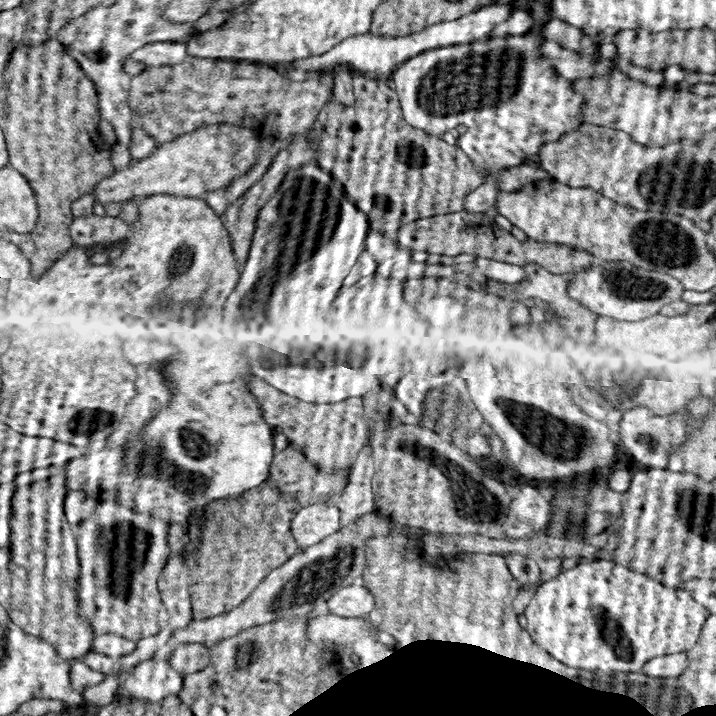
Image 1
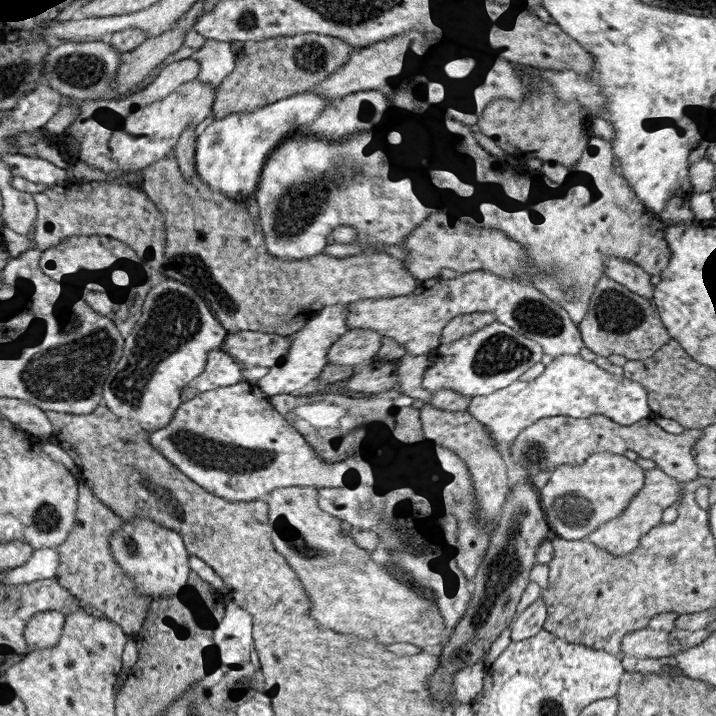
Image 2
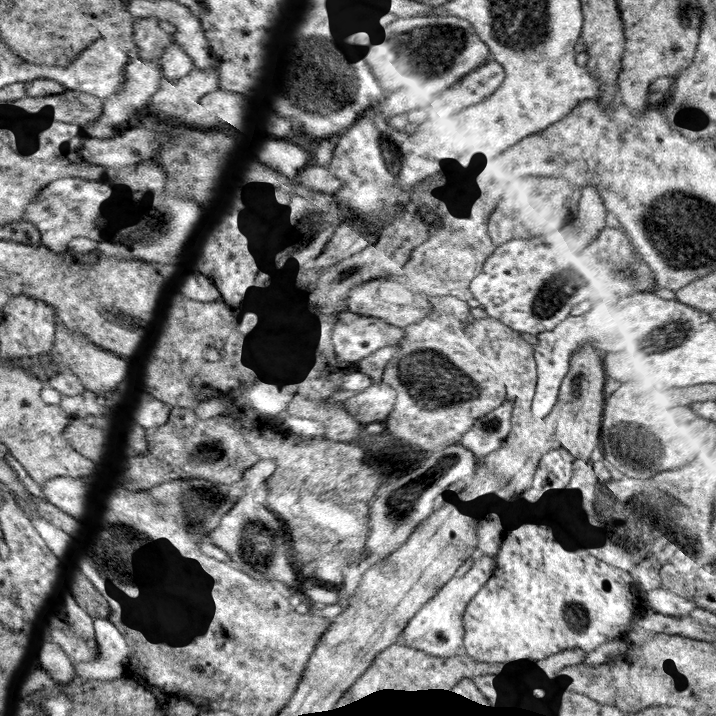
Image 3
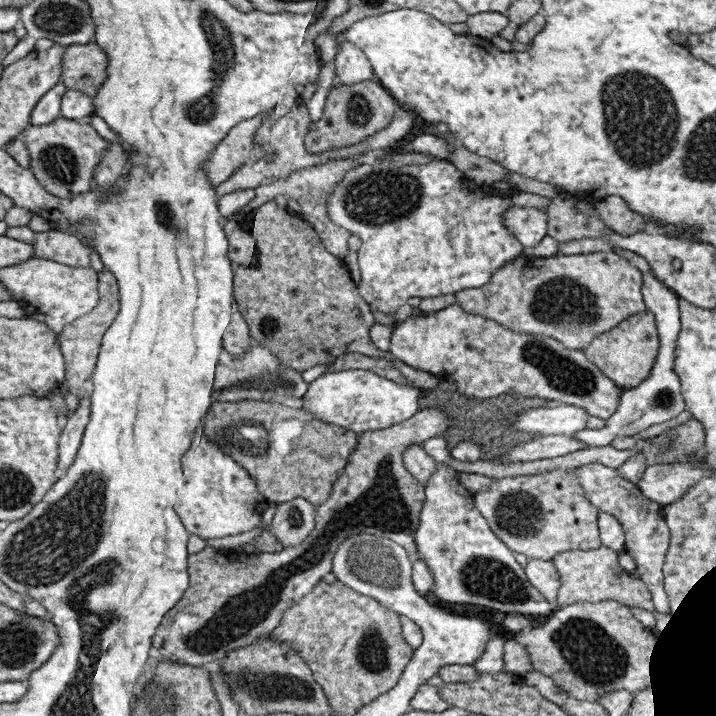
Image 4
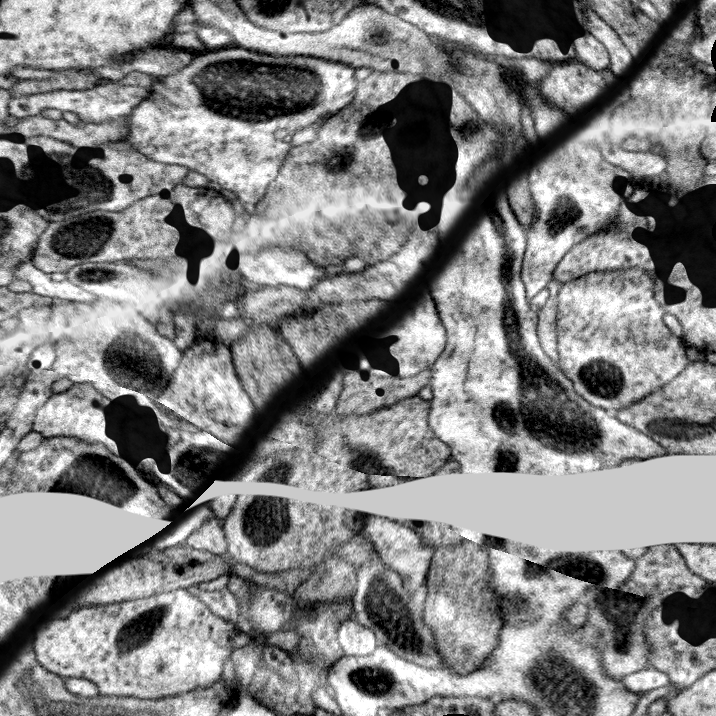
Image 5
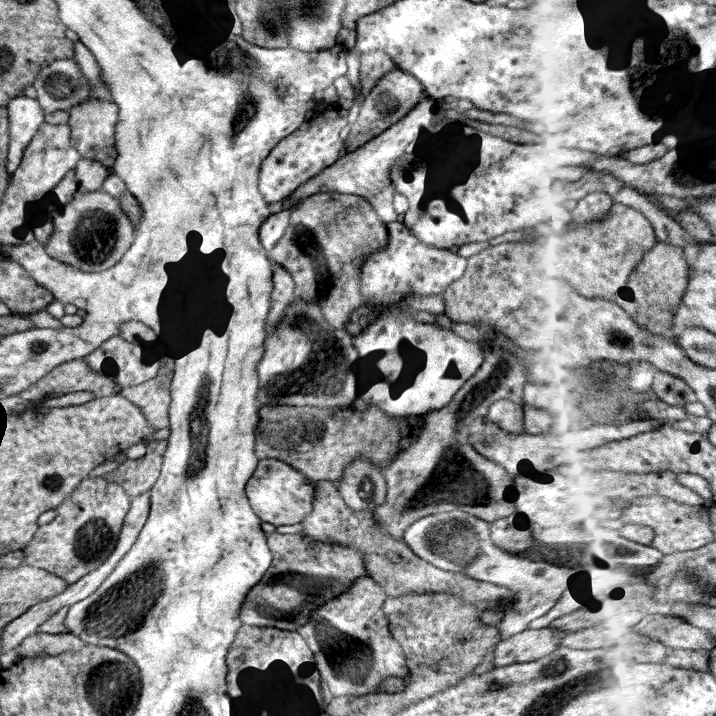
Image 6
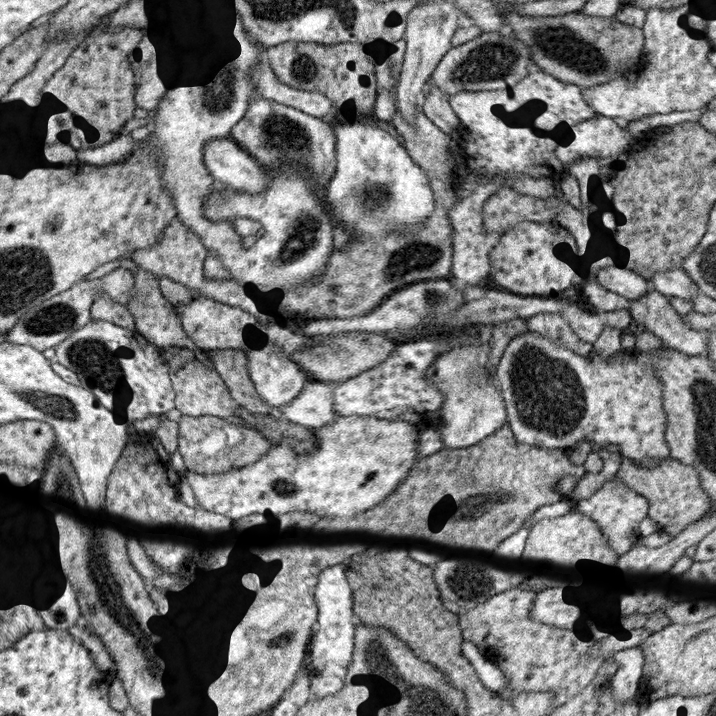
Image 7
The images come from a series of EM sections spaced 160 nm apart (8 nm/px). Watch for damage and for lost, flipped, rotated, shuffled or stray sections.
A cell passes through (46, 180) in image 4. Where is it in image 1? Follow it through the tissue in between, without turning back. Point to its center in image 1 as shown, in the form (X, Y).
(204, 91)

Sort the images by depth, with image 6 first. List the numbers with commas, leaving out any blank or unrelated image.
6, 4, 5, 1, 2, 7, 3

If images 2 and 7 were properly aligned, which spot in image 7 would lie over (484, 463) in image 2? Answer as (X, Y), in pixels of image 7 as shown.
(102, 480)

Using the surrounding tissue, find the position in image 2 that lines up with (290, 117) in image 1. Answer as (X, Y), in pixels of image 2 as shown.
(144, 230)

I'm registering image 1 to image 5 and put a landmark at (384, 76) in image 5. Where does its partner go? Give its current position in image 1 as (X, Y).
(374, 88)

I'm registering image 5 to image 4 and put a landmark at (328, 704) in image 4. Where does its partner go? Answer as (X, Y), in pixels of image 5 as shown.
(302, 591)

